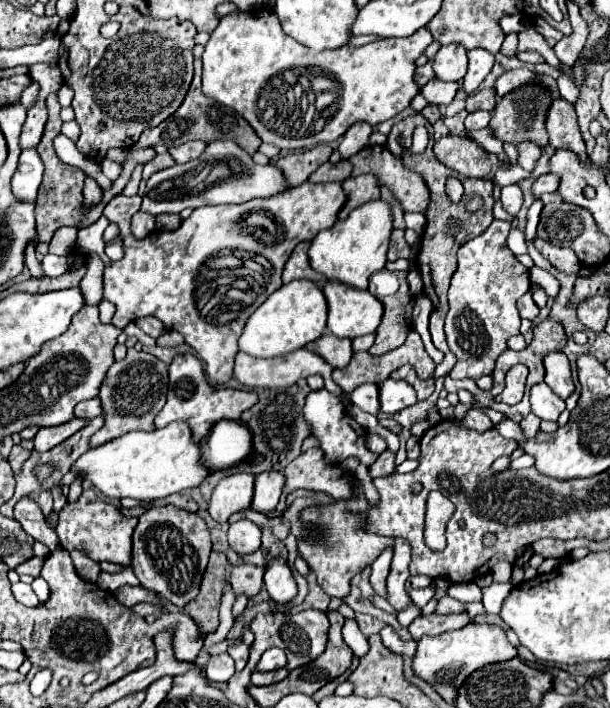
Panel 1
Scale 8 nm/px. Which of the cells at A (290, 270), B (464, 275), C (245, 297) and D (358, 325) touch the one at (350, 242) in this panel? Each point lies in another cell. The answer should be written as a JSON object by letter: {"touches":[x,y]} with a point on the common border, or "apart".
{"A":{"touches":[311,266]},"B":"apart","C":{"touches":[323,230]},"D":{"touches":[346,284]}}

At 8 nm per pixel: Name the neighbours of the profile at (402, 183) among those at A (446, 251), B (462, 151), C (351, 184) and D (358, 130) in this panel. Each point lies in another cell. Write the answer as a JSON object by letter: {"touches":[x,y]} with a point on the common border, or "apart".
{"A":{"touches":[411,169]},"B":"apart","C":{"touches":[370,174]},"D":{"touches":[357,152]}}

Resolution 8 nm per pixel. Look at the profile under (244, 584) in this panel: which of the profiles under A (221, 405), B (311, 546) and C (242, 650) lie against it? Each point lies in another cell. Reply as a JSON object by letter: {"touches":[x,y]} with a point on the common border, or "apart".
{"A":"apart","B":"apart","C":"apart"}

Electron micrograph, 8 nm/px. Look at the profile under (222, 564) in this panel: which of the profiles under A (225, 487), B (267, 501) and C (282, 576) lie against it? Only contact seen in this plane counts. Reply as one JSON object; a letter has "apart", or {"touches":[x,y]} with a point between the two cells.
{"A":"apart","B":"apart","C":"apart"}

